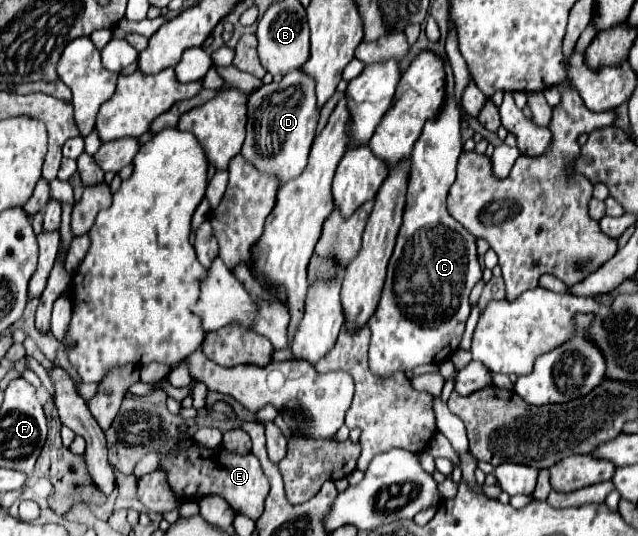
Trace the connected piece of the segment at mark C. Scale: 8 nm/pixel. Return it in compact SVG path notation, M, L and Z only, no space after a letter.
M448 31L446 55L454 73L454 95L442 107L438 119L424 125L424 131L412 149L404 223L388 265L388 277L378 309L368 321L370 369L380 377L388 377L394 371L412 371L424 363L442 363L450 359L458 351L470 315L470 291L482 279L476 239L446 211L446 193L454 183L456 163L462 153L462 93L470 83L466 61L458 51L456 33L452 31Z

